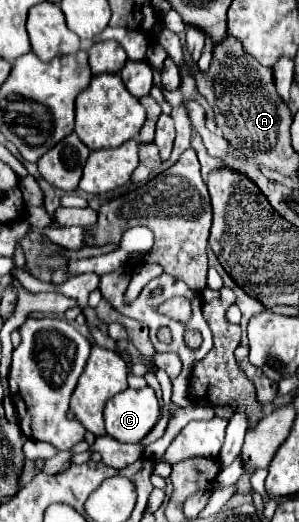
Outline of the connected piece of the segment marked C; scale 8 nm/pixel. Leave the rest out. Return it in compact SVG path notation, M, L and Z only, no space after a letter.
M152 387L126 389L106 403L106 433L122 443L142 441L160 417L160 403Z

